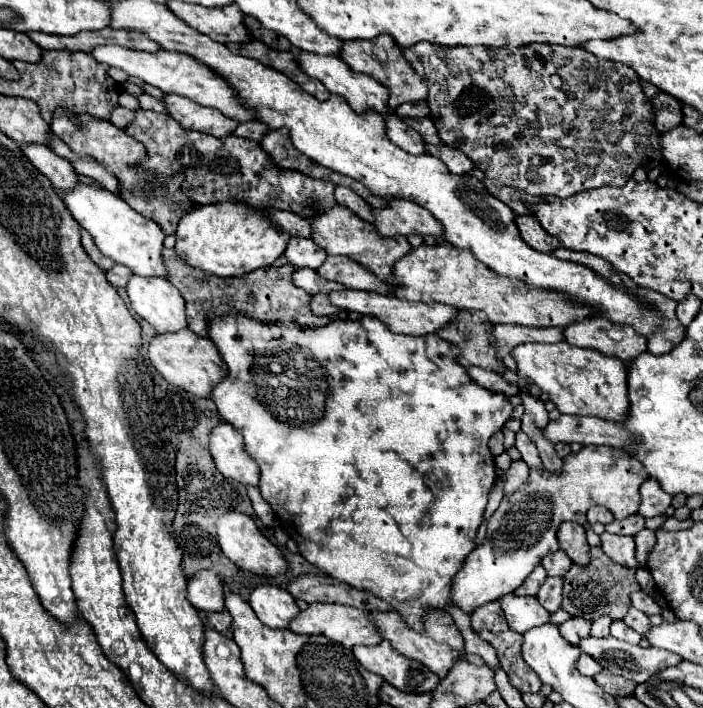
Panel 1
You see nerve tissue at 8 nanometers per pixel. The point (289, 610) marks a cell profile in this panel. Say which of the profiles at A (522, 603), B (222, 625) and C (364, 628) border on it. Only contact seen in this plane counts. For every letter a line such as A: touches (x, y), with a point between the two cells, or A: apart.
A: apart
B: apart
C: touches (293, 618)

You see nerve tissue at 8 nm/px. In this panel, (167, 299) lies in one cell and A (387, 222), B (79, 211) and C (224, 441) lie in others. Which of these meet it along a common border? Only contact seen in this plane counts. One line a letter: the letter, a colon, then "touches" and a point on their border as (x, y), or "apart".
A: apart
B: touches (149, 276)
C: apart

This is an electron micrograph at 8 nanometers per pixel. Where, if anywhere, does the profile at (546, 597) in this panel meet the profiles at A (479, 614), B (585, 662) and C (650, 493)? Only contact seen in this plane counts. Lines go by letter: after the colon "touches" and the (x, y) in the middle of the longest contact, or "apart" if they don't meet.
A: apart
B: apart
C: apart

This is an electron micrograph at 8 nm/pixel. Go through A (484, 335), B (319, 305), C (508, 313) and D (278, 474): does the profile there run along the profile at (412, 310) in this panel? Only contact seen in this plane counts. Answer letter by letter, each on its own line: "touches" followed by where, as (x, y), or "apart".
A: touches (449, 323)
B: touches (333, 304)
C: touches (424, 302)
D: touches (397, 332)

